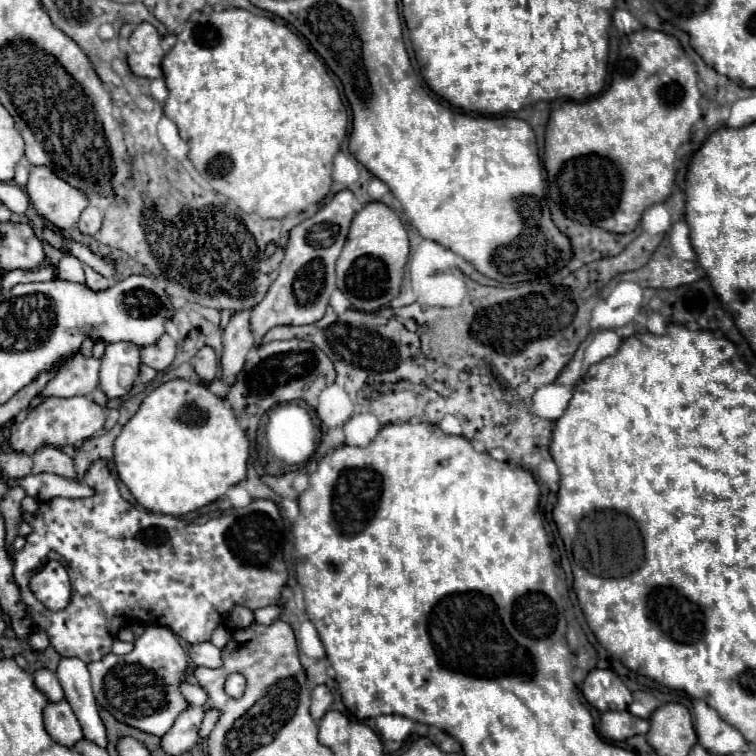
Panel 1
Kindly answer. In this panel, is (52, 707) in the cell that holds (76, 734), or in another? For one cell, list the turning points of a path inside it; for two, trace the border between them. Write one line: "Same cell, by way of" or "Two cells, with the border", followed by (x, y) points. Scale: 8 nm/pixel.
Same cell, by way of (52, 731)

